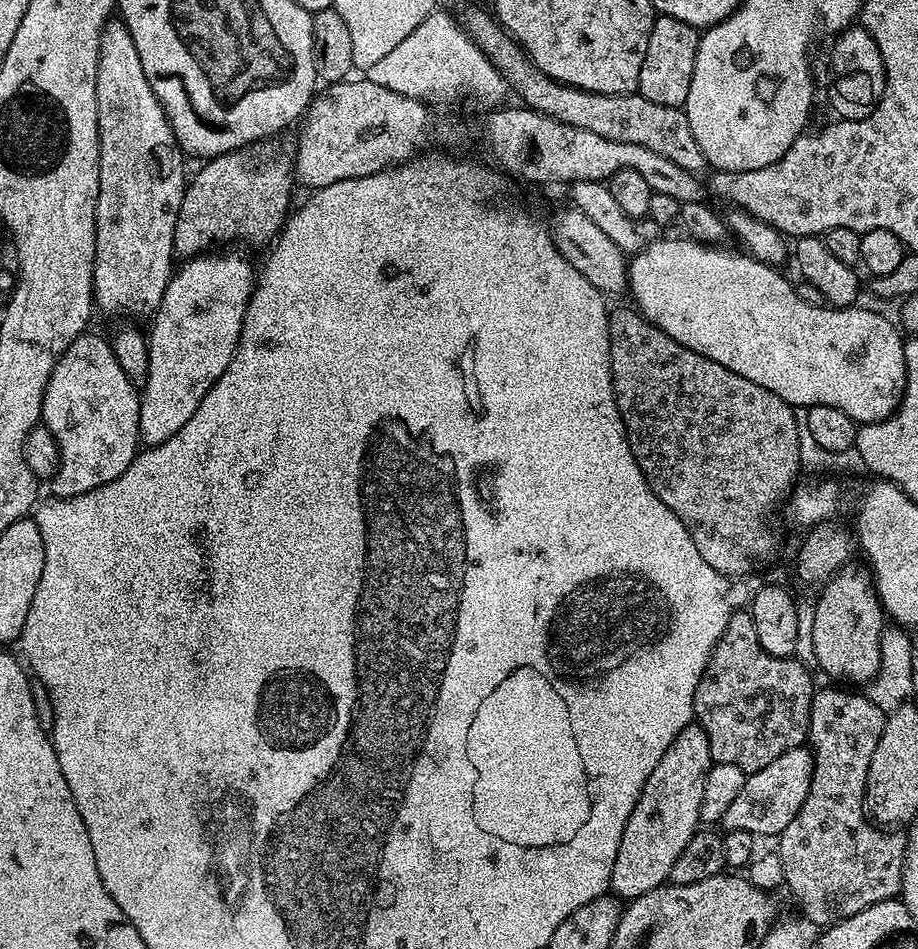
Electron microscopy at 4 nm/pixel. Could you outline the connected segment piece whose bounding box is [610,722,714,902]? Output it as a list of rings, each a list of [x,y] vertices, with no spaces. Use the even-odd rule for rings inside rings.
[[[695,722],[687,724],[678,734],[678,738],[670,742],[670,750],[666,750],[666,754],[658,758],[658,766],[654,766],[654,774],[646,778],[646,786],[642,786],[642,794],[626,822],[626,830],[622,830],[622,838],[616,841],[616,857],[610,888],[621,901],[637,900],[642,894],[661,888],[668,880],[678,854],[686,850],[686,842],[690,842],[692,835],[701,827],[702,790],[706,790],[706,778],[713,763],[706,730],[702,730]]]

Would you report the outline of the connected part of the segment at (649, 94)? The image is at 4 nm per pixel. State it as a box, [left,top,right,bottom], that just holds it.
[638,15,701,108]

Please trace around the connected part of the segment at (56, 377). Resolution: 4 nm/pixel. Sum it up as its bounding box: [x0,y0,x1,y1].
[42,334,142,498]

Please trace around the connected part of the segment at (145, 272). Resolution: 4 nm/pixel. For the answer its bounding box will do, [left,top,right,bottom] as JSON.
[92,18,186,317]

